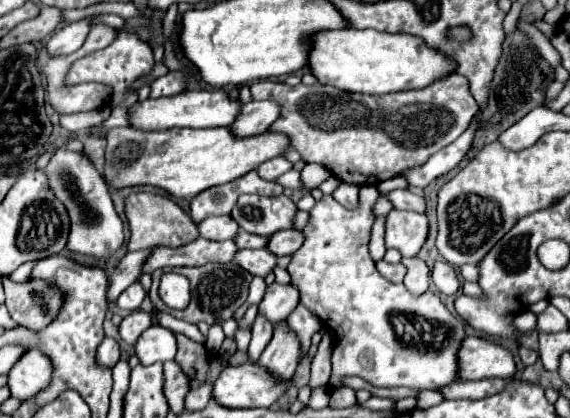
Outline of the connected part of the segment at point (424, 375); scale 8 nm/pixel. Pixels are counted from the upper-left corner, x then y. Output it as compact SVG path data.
M361 187L359 207L353 211L343 209L331 195L324 195L311 209L309 225L303 229L305 243L299 251L295 251L293 261L287 271L291 275L291 283L299 289L301 303L313 311L327 329L335 333L335 349L333 349L333 375L329 385L339 387L341 377L359 375L373 387L409 387L409 389L431 389L441 391L441 387L457 383L457 351L465 339L465 323L457 319L457 315L449 313L443 301L425 291L423 295L411 295L405 285L395 285L387 281L377 269L375 261L369 257L367 243L371 225L375 221L371 213L371 205L379 197L377 187Z

